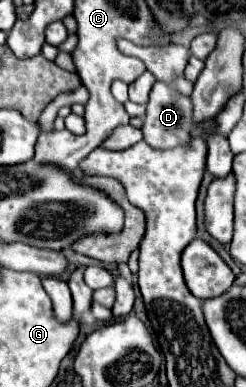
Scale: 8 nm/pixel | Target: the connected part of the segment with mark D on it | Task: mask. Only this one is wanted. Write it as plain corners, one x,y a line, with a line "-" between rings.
157,81
151,89
143,123
145,143
153,149
173,149
189,141
191,103
177,89

